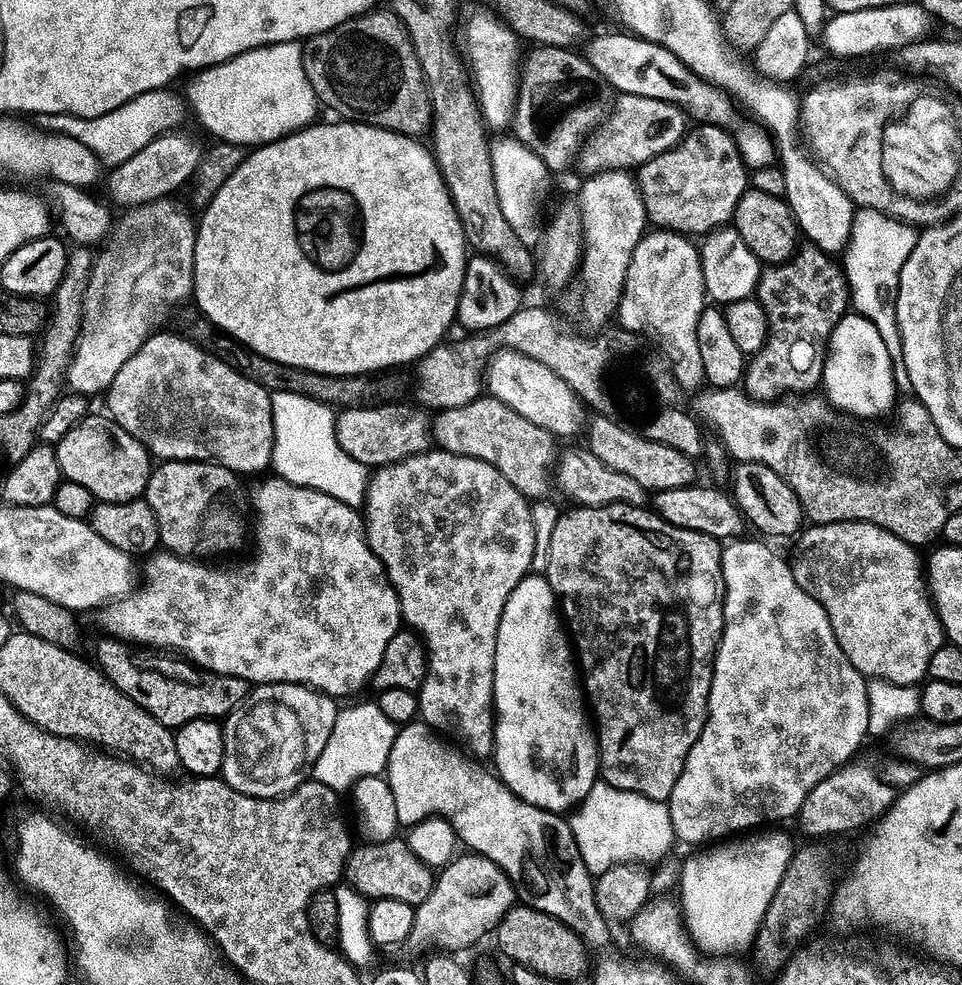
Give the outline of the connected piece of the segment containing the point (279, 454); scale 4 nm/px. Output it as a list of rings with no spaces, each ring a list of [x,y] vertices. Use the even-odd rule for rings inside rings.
[[[293,392],[273,393],[271,409],[274,412],[272,468],[275,475],[292,485],[329,494],[352,508],[363,507],[367,501],[370,470],[342,450],[337,438],[335,409]]]

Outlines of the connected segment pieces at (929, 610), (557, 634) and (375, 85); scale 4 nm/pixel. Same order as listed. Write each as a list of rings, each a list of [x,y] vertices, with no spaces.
[[[854,520],[847,524],[818,524],[809,527],[807,531],[808,540],[798,540],[800,553],[797,554],[796,560],[794,559],[792,573],[798,582],[798,586],[802,586],[802,590],[806,590],[806,594],[810,594],[810,598],[814,598],[826,610],[826,614],[830,618],[830,626],[834,630],[834,634],[838,638],[838,642],[849,662],[869,681],[885,680],[888,683],[894,683],[902,687],[923,685],[928,680],[930,662],[934,658],[934,654],[938,654],[938,650],[944,647],[946,637],[940,616],[936,612],[936,606],[932,603],[928,591],[925,561],[922,556],[920,560],[919,554],[916,553],[919,551],[913,545],[907,544],[902,538],[898,538],[893,532],[888,532],[876,524],[863,524],[860,520]]]
[[[528,575],[510,594],[510,602],[506,602],[506,610],[502,610],[502,622],[498,626],[498,654],[496,655],[496,681],[494,690],[496,698],[494,701],[494,711],[496,713],[496,746],[494,749],[494,771],[499,776],[500,781],[509,788],[518,798],[525,800],[530,806],[538,806],[547,812],[557,814],[568,814],[580,807],[585,798],[594,790],[594,786],[601,779],[600,770],[600,742],[597,729],[590,719],[590,708],[586,703],[586,693],[582,687],[582,676],[578,671],[577,661],[574,659],[574,648],[570,643],[569,633],[562,623],[562,613],[558,607],[558,601],[554,590],[550,587],[547,579],[543,575]]]
[[[373,10],[371,12],[364,13],[357,20],[351,20],[349,24],[342,25],[341,28],[337,28],[335,32],[327,32],[321,36],[314,36],[311,40],[307,41],[303,45],[304,50],[304,69],[306,70],[306,78],[310,82],[310,86],[316,92],[317,101],[321,105],[324,104],[328,108],[333,108],[337,112],[337,117],[340,118],[363,118],[367,123],[374,125],[376,128],[384,128],[387,132],[397,131],[398,125],[396,123],[400,120],[400,108],[424,108],[424,110],[431,109],[432,99],[428,93],[428,83],[424,77],[424,71],[422,70],[422,62],[416,48],[412,44],[410,34],[404,28],[404,24],[397,18],[396,13],[391,10]]]

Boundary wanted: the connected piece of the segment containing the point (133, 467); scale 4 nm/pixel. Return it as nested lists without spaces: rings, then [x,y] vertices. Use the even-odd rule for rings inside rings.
[[[89,414],[55,445],[60,475],[65,481],[84,486],[101,504],[125,504],[145,495],[154,471],[154,457],[141,440],[135,440],[107,415]]]

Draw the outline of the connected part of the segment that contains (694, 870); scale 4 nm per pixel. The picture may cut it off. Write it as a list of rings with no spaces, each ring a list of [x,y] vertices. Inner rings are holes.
[[[782,832],[738,841],[725,843],[718,850],[699,851],[702,853],[687,860],[680,880],[685,933],[701,953],[716,958],[747,953],[744,951],[757,943],[767,912],[796,851],[796,843]]]

